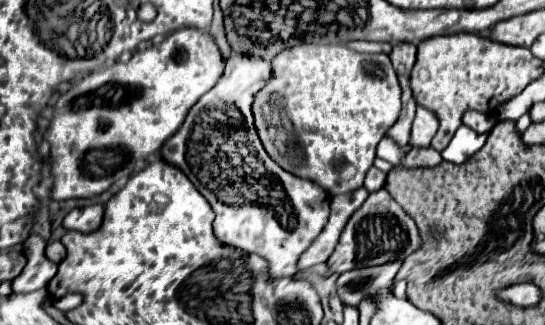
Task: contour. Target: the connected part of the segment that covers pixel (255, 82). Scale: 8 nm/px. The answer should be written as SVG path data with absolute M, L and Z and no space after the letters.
M232 53L222 73L224 89L220 87L218 81L204 97L200 97L200 101L188 111L188 117L182 123L182 127L162 145L160 153L168 163L180 167L194 183L194 187L210 203L212 211L216 213L214 237L222 245L228 245L232 249L260 255L262 259L268 261L270 277L278 279L278 277L292 277L298 271L296 269L298 255L318 237L320 229L328 221L330 195L320 185L280 169L280 165L270 161L268 153L264 153L264 147L260 145L260 139L256 135L250 103L252 95L264 85L268 75L270 75L270 61L252 55Z

